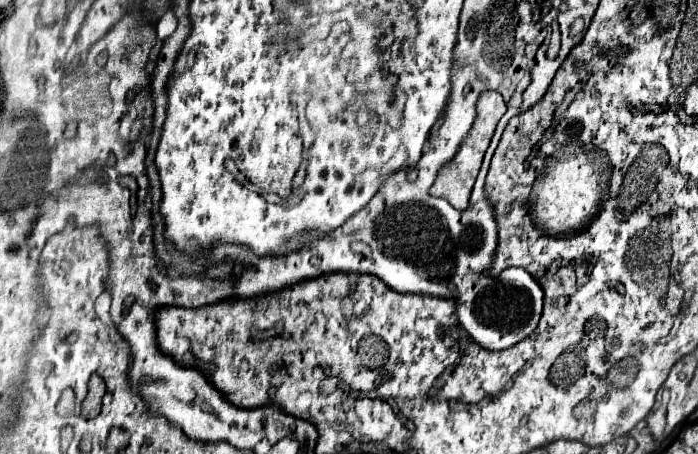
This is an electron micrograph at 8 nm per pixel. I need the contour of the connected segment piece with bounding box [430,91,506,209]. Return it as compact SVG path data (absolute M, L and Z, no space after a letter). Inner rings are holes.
M484 91L480 95L480 99L478 99L478 117L476 117L476 121L474 121L468 137L462 141L462 145L460 145L458 153L454 155L454 159L436 177L430 195L446 199L456 209L466 209L468 207L470 191L472 191L472 185L474 185L476 175L480 171L482 157L484 157L484 153L486 153L488 145L490 145L490 139L494 135L494 129L496 129L500 117L504 115L504 111L506 111L506 105L504 105L504 99L502 99L502 95L498 91Z

